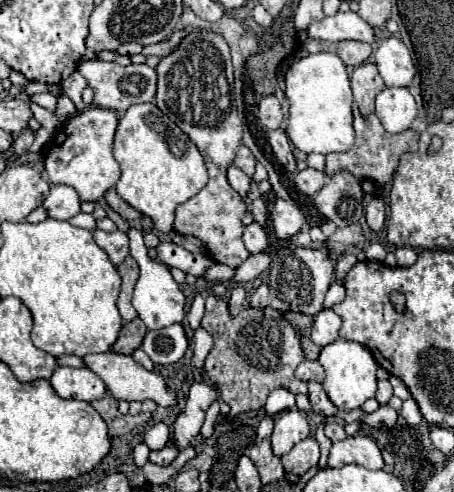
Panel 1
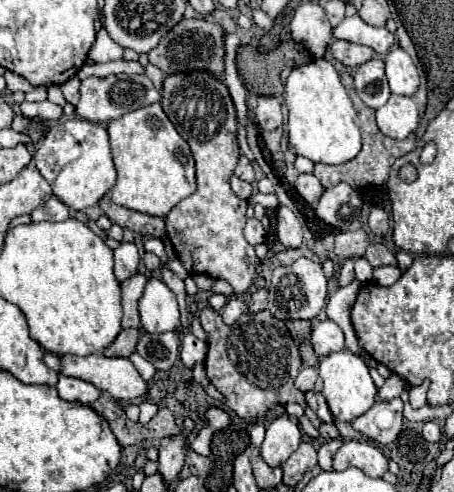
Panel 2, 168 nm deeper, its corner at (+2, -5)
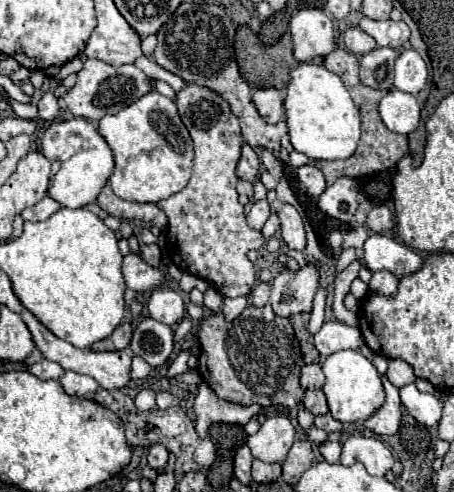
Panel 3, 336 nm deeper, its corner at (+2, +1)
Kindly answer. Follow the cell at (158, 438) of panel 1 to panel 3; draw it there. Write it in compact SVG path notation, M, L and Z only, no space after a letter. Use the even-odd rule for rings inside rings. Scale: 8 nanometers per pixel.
M156 443L156 445L152 445L148 449L148 465L150 467L154 467L156 471L162 471L164 465L166 465L166 461L168 461L168 449L164 445Z

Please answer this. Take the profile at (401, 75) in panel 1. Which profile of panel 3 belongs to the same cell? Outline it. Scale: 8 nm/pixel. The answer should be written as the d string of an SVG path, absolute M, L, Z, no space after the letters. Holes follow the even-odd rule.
M404 49L400 53L400 57L396 59L394 71L396 71L396 77L394 77L396 89L412 93L412 95L424 89L428 79L428 69L422 57L414 49Z

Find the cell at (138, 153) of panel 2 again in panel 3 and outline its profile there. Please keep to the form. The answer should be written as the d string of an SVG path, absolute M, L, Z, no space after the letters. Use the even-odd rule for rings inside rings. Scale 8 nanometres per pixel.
M156 89L120 113L100 119L98 131L114 153L116 169L110 177L110 187L116 197L136 203L158 203L188 185L194 159L192 139L180 121L174 101L160 95Z

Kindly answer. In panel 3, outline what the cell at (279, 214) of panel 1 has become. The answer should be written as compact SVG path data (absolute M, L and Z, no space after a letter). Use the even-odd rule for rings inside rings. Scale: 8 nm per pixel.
M282 205L282 209L278 211L278 217L280 217L280 231L282 231L284 243L290 249L304 251L306 235L304 235L304 224L299 212L292 205Z

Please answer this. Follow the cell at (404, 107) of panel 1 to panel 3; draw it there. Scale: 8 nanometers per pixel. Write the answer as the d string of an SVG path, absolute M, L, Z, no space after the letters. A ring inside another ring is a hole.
M390 89L380 101L380 117L394 133L412 133L420 123L420 105L414 95Z

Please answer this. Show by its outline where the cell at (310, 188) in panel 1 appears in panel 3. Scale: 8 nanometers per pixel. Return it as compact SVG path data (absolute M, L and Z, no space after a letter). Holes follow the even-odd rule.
M310 163L298 167L296 175L298 175L298 181L306 187L306 191L308 191L312 197L318 197L318 195L326 189L326 181L324 181L322 171L316 169L316 167L310 165Z

